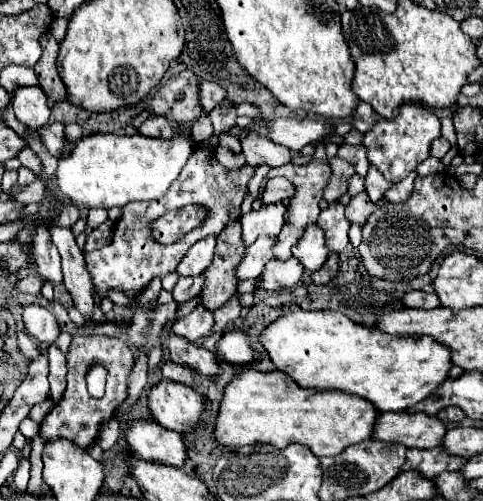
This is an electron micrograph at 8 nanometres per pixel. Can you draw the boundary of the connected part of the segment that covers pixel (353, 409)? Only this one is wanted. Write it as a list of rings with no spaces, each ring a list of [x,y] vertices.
[[[244,369],[224,389],[220,413],[216,419],[216,439],[218,439],[218,443],[222,443],[226,447],[244,447],[244,445],[268,443],[268,445],[274,445],[278,449],[284,449],[290,443],[300,443],[300,445],[310,447],[310,451],[318,457],[330,457],[330,455],[342,453],[348,445],[370,439],[372,427],[376,425],[378,415],[380,413],[376,411],[376,407],[372,407],[372,403],[368,403],[366,399],[360,399],[356,395],[348,395],[344,391],[332,391],[332,389],[300,387],[300,385],[292,383],[292,379],[288,379],[288,375],[284,375],[284,371],[260,373],[260,371]]]

